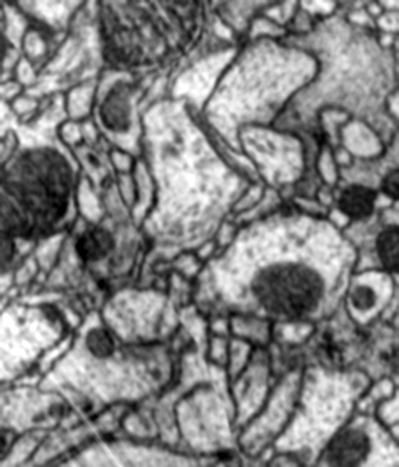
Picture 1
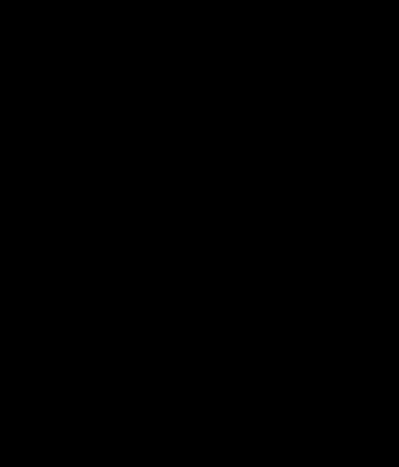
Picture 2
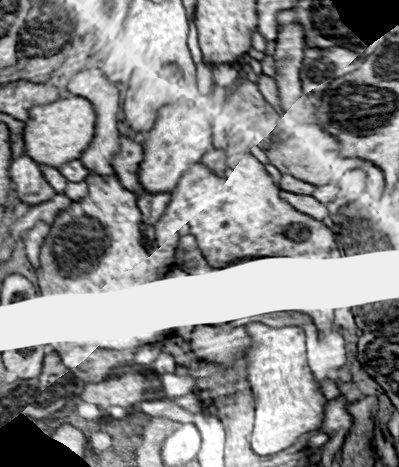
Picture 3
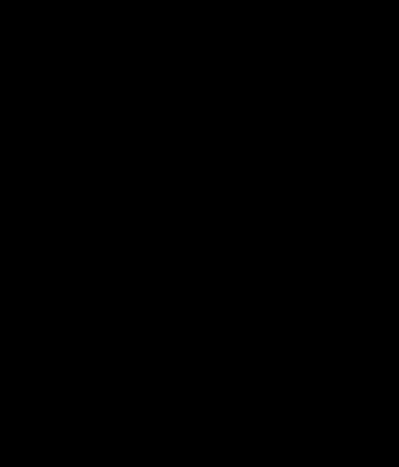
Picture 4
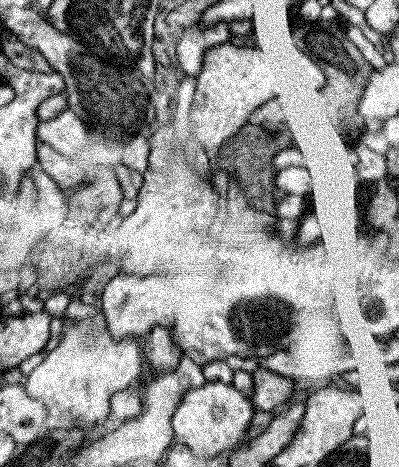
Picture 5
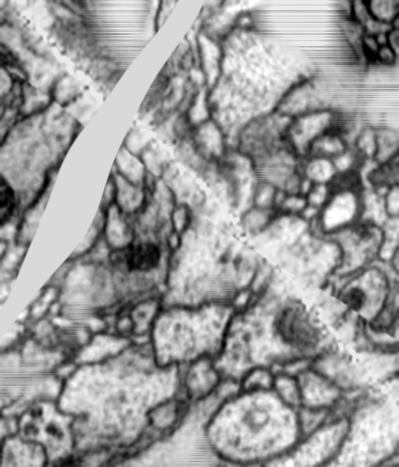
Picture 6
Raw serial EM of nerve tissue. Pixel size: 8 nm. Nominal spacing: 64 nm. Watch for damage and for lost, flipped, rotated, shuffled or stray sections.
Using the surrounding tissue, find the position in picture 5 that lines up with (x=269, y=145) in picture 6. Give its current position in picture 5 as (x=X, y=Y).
(x=241, y=156)

